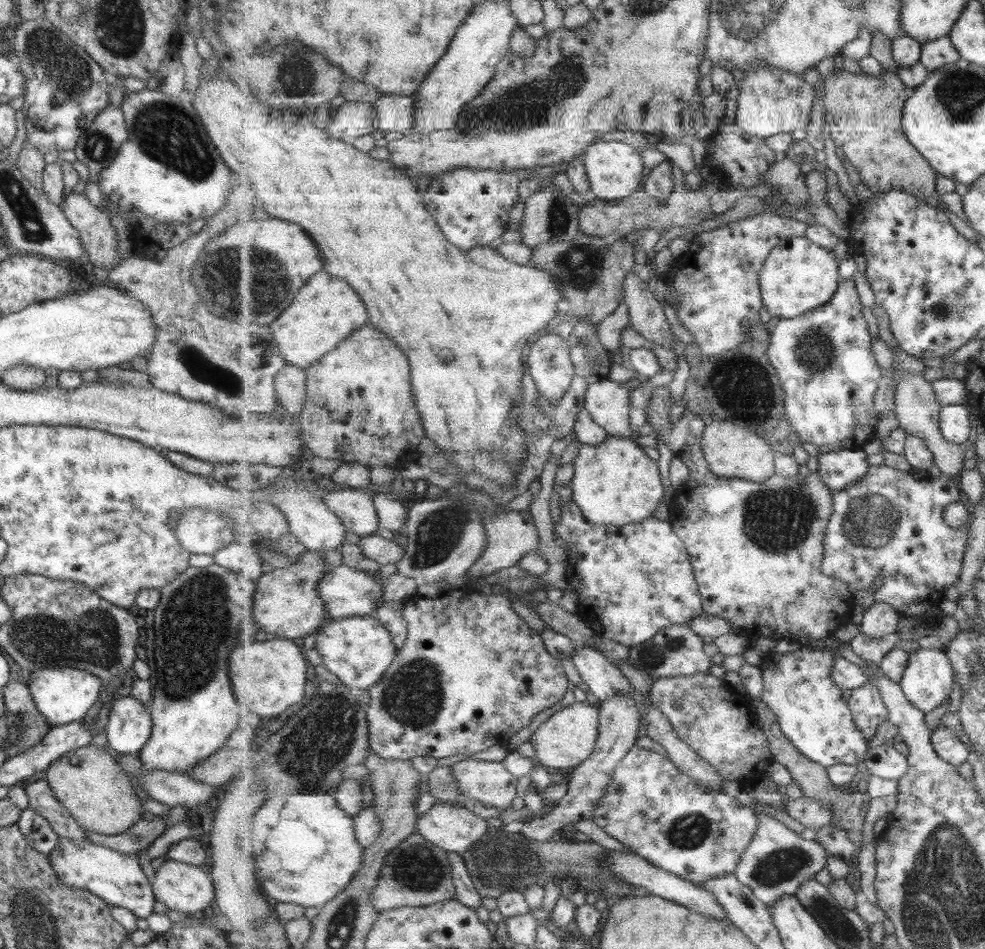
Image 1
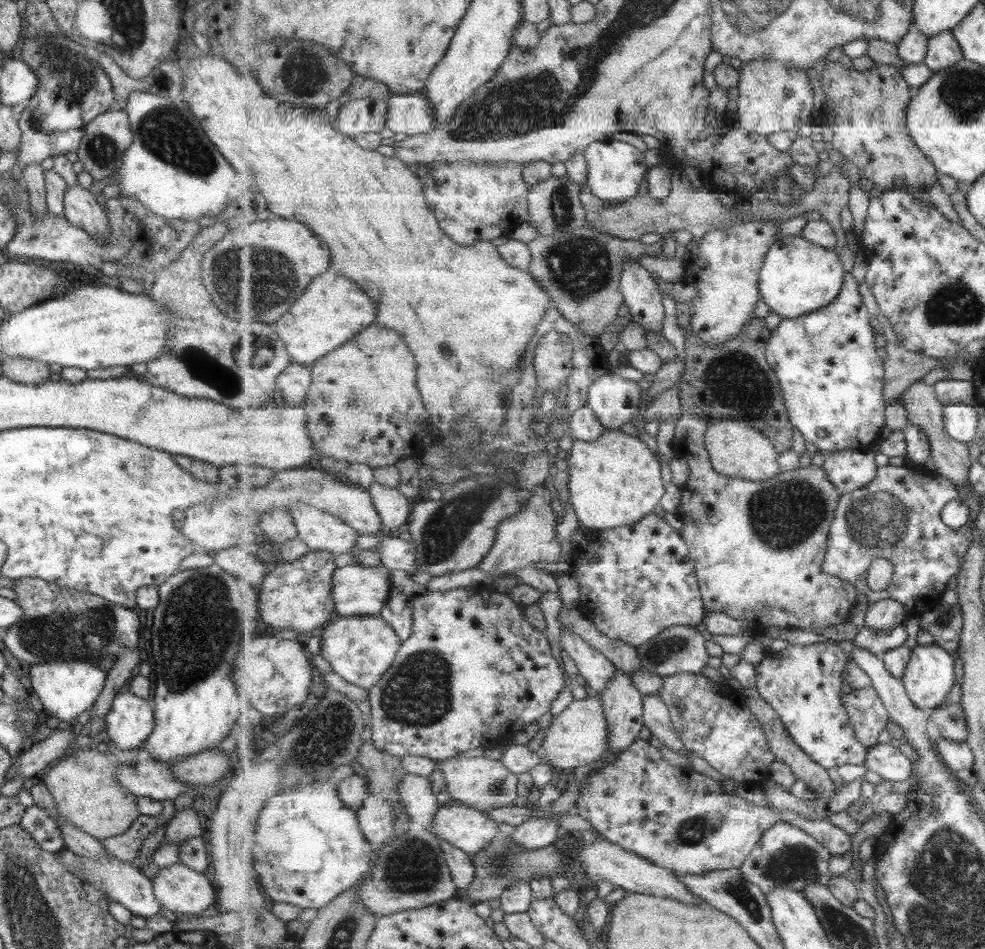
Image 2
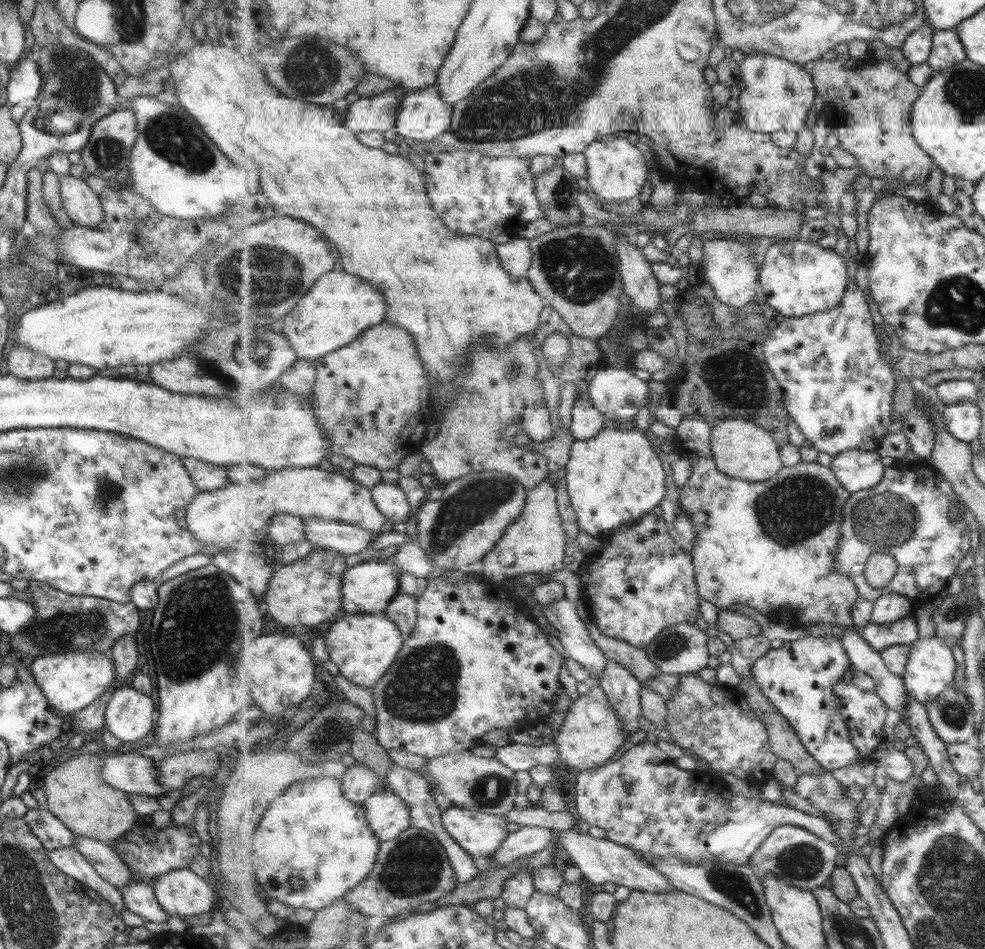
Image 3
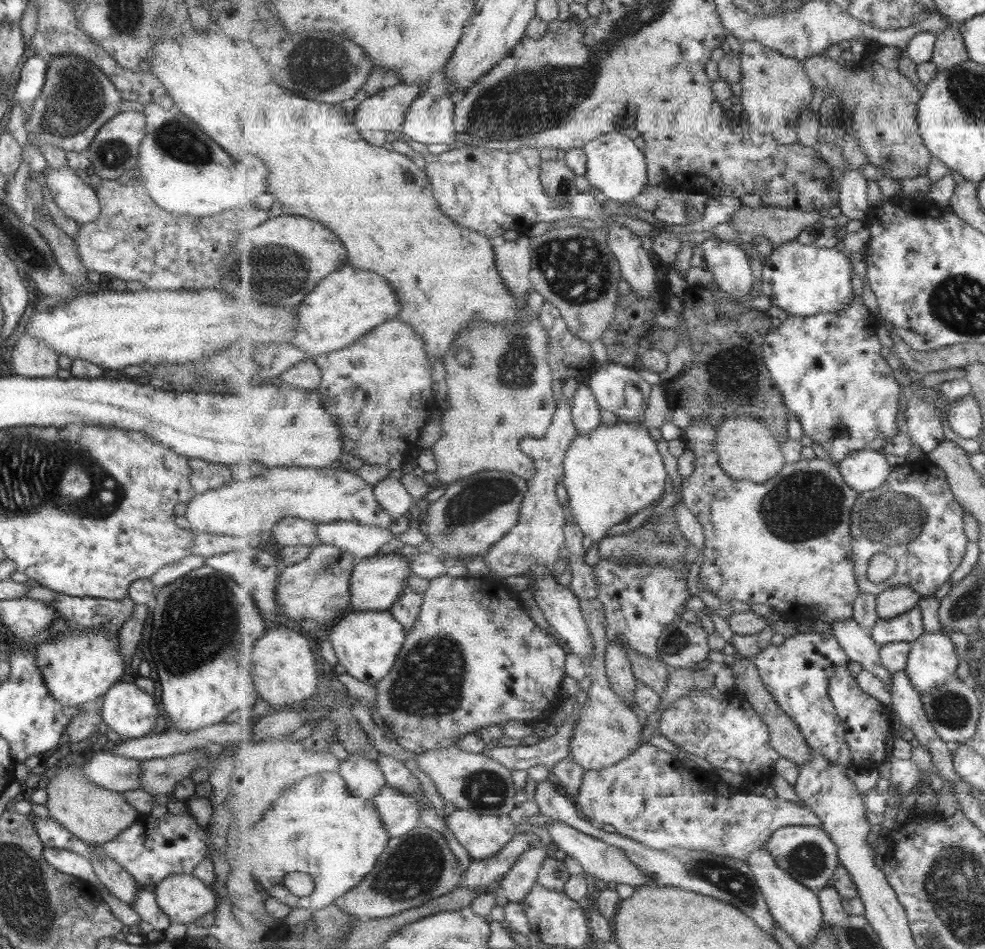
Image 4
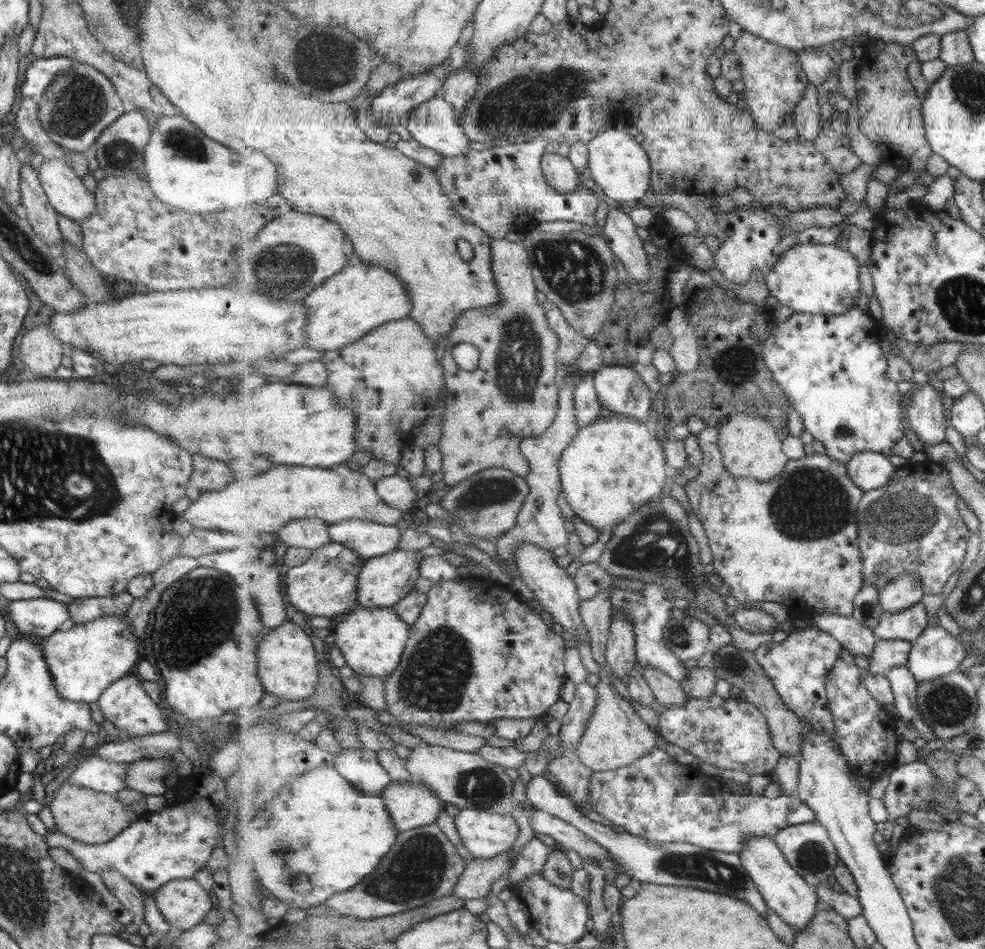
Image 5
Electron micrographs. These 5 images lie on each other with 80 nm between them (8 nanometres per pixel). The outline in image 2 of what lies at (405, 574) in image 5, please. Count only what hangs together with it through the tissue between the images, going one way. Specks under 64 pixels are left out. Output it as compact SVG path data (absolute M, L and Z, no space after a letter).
M382 563L376 567L363 567L362 565L346 565L339 567L334 574L334 601L336 612L343 617L357 615L379 615L385 607L393 590L390 568Z

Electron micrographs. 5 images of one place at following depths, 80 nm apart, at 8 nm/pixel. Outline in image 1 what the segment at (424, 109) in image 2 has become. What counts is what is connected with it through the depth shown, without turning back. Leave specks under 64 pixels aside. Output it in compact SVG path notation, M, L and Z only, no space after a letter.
M383 95L374 103L376 125L381 131L411 132L415 122L415 101L413 96Z

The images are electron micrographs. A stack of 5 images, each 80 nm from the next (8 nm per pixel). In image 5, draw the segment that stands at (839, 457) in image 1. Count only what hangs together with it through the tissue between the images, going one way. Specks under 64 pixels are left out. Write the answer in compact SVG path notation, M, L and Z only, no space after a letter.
M871 451L860 452L846 465L851 480L865 491L888 486L897 468L891 464L889 454Z

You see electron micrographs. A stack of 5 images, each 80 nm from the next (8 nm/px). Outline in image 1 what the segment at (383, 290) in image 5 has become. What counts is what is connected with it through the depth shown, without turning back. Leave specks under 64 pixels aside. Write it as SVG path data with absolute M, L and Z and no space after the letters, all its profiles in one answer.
M323 269L311 276L307 284L299 291L289 308L278 316L270 326L279 344L279 351L288 365L308 369L329 351L349 338L363 325L369 322L366 304L354 288L339 276L333 276Z

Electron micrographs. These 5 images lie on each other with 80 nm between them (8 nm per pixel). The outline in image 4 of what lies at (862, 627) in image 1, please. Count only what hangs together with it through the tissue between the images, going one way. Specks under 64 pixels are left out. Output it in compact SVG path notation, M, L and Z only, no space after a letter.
M898 584L878 594L879 618L895 618L918 606L922 596L910 587L911 584Z

